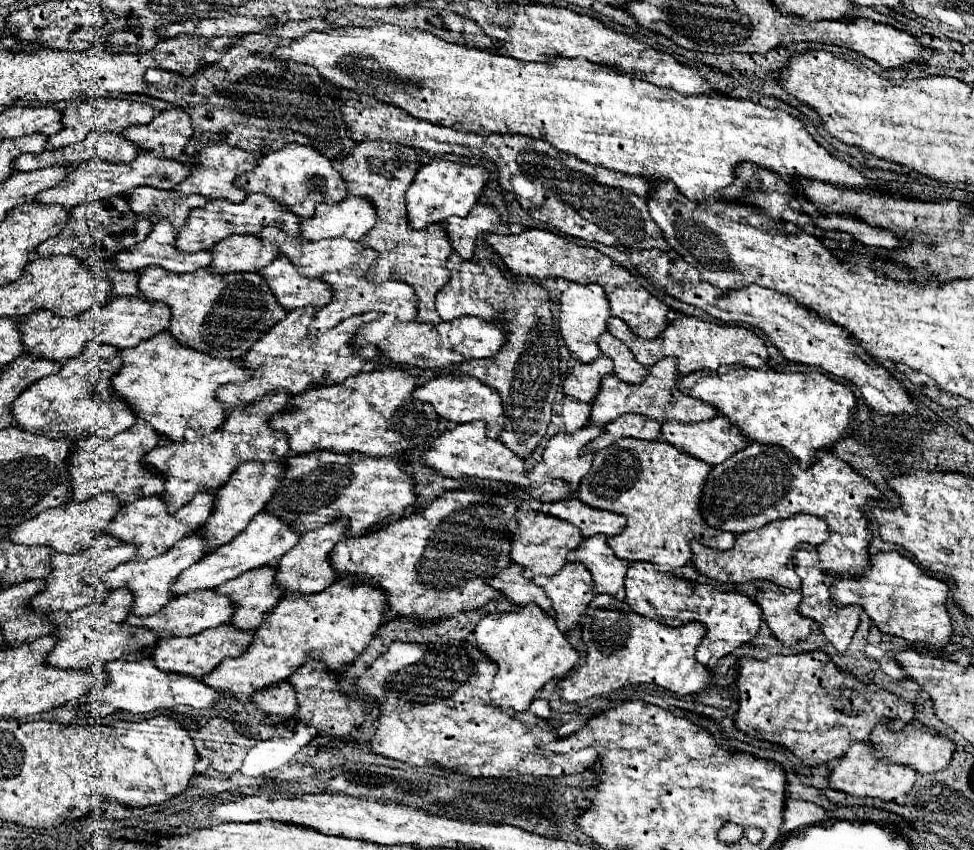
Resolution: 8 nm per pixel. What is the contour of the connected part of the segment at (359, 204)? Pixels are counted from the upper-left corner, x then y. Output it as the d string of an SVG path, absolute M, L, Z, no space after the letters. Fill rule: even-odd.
M345 197L341 203L319 203L315 215L301 223L301 239L319 241L331 237L347 237L359 241L373 229L377 213L373 205L363 197Z

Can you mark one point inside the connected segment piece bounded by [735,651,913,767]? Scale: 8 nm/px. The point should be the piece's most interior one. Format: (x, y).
(799, 702)

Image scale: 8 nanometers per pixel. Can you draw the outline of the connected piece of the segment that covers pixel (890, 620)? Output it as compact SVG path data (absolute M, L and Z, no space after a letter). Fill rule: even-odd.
M899 551L875 553L869 557L871 567L861 577L839 579L831 585L829 593L833 603L847 607L859 605L875 623L875 627L887 635L897 635L909 643L925 643L929 649L941 649L951 639L951 619L945 609L949 585L927 575L919 565Z

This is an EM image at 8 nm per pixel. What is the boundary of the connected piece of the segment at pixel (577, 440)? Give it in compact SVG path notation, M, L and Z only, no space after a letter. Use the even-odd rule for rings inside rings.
M587 425L573 435L559 433L547 439L543 459L529 471L529 479L537 485L545 483L547 479L561 479L569 483L569 489L575 491L579 481L591 469L593 453L583 453L585 445L593 441L601 433L601 427Z

